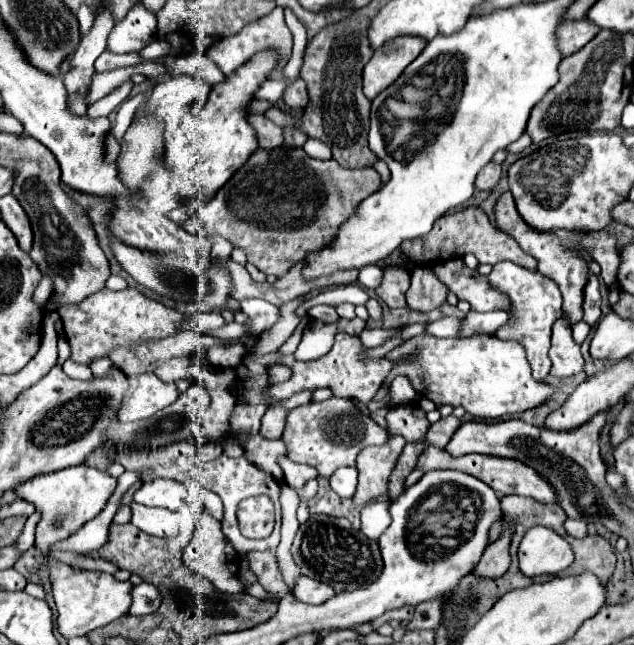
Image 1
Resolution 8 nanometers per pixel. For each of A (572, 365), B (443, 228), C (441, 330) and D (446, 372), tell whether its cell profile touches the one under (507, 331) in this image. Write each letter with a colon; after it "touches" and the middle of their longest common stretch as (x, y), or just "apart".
A: touches (551, 345)
B: touches (515, 263)
C: apart
D: touches (526, 354)

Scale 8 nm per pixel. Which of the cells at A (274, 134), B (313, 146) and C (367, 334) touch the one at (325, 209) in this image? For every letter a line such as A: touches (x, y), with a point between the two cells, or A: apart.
A: touches (269, 148)
B: touches (314, 157)
C: apart

